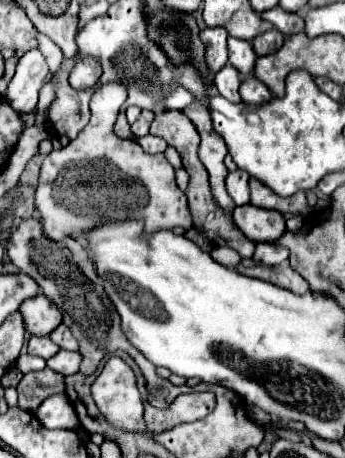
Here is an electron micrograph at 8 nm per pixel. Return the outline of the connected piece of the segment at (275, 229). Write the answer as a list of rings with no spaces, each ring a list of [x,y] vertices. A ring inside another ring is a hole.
[[[253,204],[237,206],[233,210],[233,222],[253,242],[277,242],[285,232],[285,218],[279,212]]]

